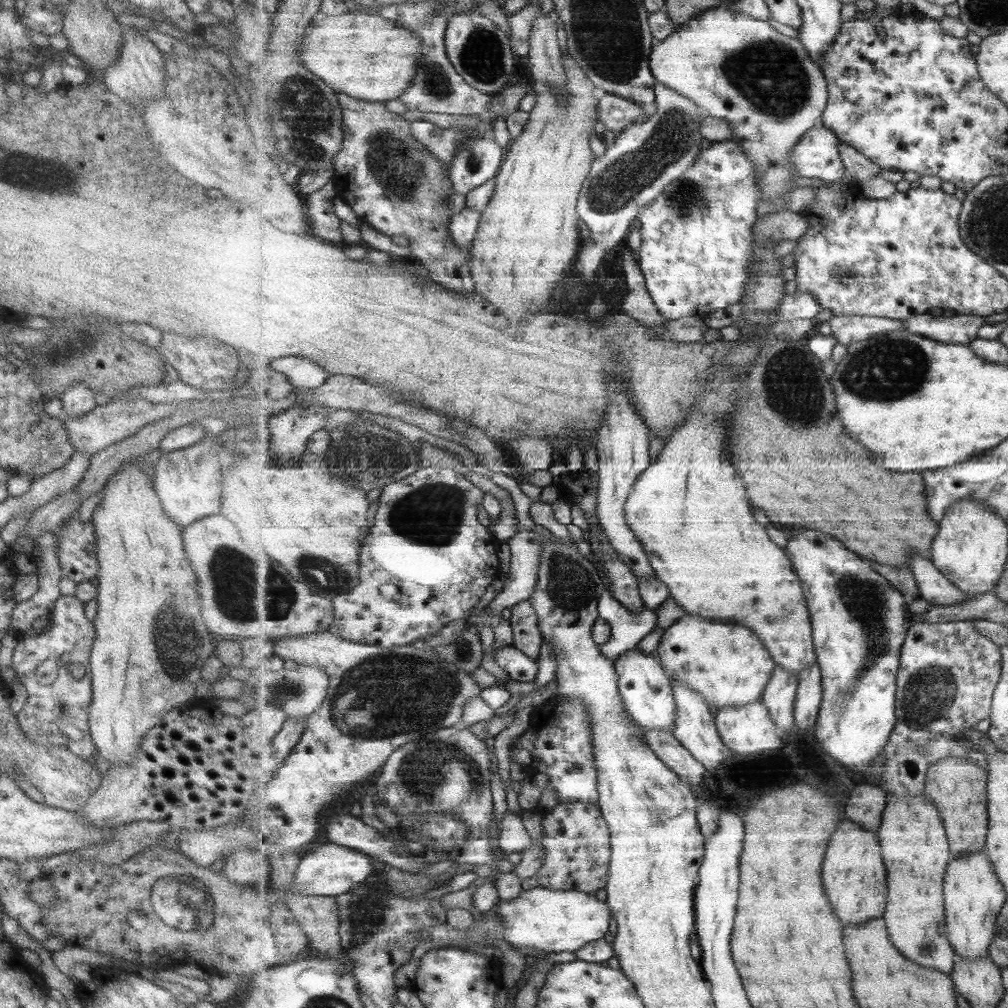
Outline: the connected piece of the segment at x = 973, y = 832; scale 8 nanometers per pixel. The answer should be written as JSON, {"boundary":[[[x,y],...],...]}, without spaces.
{"boundary":[[[950,756],[932,764],[923,792],[941,812],[953,858],[973,854],[986,846],[989,830],[988,816],[988,771],[964,756]]]}

